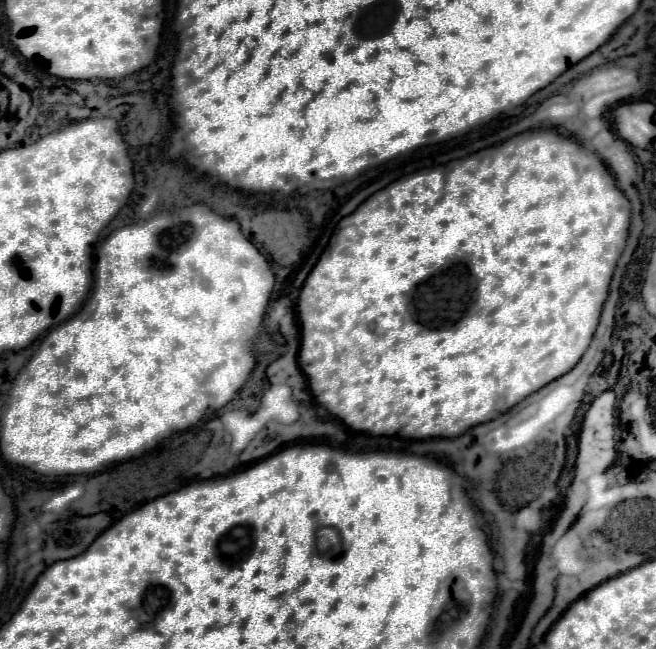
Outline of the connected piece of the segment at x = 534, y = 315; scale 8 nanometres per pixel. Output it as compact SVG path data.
M531 129L525 133L519 133L507 141L503 141L497 145L477 151L469 157L457 159L447 163L443 169L433 169L429 173L417 173L417 175L409 175L403 177L391 185L387 185L385 189L377 191L375 195L371 195L367 201L363 201L351 215L347 215L345 219L339 221L339 233L335 237L335 243L329 245L321 259L317 261L317 265L313 267L313 271L309 273L303 291L299 295L299 303L297 303L297 313L299 313L299 321L301 321L301 333L303 333L303 341L301 341L301 351L299 351L299 365L305 371L305 375L309 377L309 385L311 385L311 393L315 395L315 399L329 411L333 413L337 419L341 419L343 423L347 423L351 429L357 431L367 431L371 435L401 435L401 437L411 437L411 439L431 439L431 437L457 437L461 433L465 433L469 427L487 423L491 419L497 419L497 415L509 411L513 405L517 405L519 401L523 401L527 395L539 391L541 387L545 387L547 383L555 381L557 377L569 373L579 359L583 357L583 353L587 351L593 333L597 329L599 323L599 315L603 309L603 303L609 295L609 283L615 271L615 265L627 245L627 237L629 237L629 221L631 221L631 203L627 197L623 197L623 191L617 189L615 185L615 177L609 173L607 165L599 159L599 155L591 149L587 149L581 143L575 143L575 139L565 137L561 133L557 133L555 129Z

